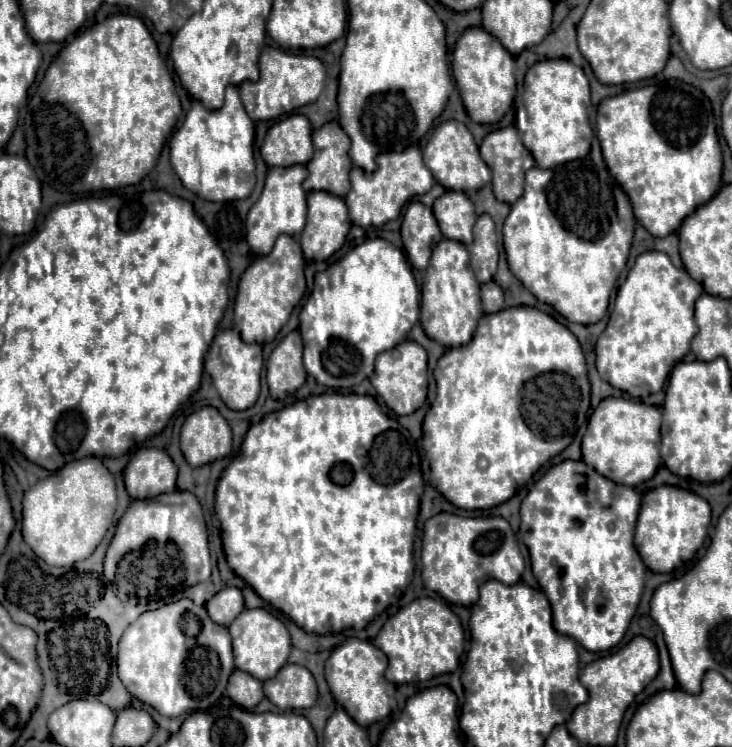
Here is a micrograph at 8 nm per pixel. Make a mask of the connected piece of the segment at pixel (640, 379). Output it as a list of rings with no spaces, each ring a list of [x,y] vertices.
[[[660,251],[638,255],[626,283],[618,289],[608,325],[594,347],[600,377],[632,397],[642,399],[658,393],[672,367],[688,353],[690,341],[698,331],[694,303],[702,291],[702,285],[684,269],[676,269],[668,255]]]

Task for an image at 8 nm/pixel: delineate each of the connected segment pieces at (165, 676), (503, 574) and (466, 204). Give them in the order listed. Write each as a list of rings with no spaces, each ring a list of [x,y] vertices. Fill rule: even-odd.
[[[180,599],[142,613],[124,631],[116,665],[120,681],[136,699],[152,705],[164,717],[178,717],[188,711],[204,711],[224,695],[228,675],[234,671],[232,639],[226,627],[212,623],[204,607]],[[186,617],[196,621],[196,635],[190,635]]]
[[[438,513],[424,525],[422,537],[422,581],[452,605],[474,605],[478,587],[486,579],[498,579],[506,585],[518,583],[524,571],[524,559],[518,549],[510,523],[504,517],[460,517]]]
[[[446,191],[434,201],[432,209],[446,239],[454,239],[464,245],[472,243],[472,227],[476,223],[476,213],[474,203],[466,197],[466,193]]]

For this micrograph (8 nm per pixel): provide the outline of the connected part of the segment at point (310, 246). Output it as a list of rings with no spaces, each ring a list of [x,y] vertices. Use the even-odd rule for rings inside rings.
[[[310,191],[308,193],[308,219],[306,219],[306,227],[300,235],[300,245],[302,245],[304,257],[308,261],[324,261],[330,255],[334,255],[342,247],[350,225],[352,223],[348,219],[348,207],[342,197],[336,197],[328,191]]]

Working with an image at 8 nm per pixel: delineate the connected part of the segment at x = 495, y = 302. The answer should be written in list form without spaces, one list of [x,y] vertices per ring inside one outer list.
[[[496,281],[482,285],[482,307],[484,313],[496,313],[504,307],[504,291]]]

